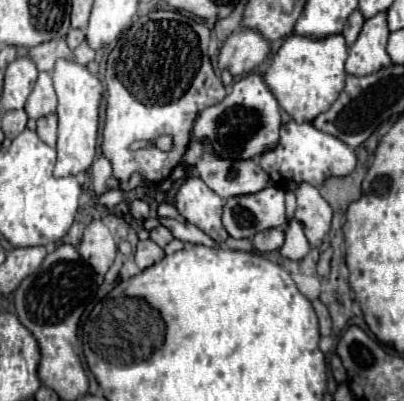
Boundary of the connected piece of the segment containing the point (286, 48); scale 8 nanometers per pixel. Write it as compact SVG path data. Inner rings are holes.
M289 35L273 55L269 69L263 73L263 81L267 81L267 87L279 101L279 107L293 121L313 121L319 113L325 113L343 91L347 75L343 67L345 59L347 47L343 35L329 35L323 39Z

